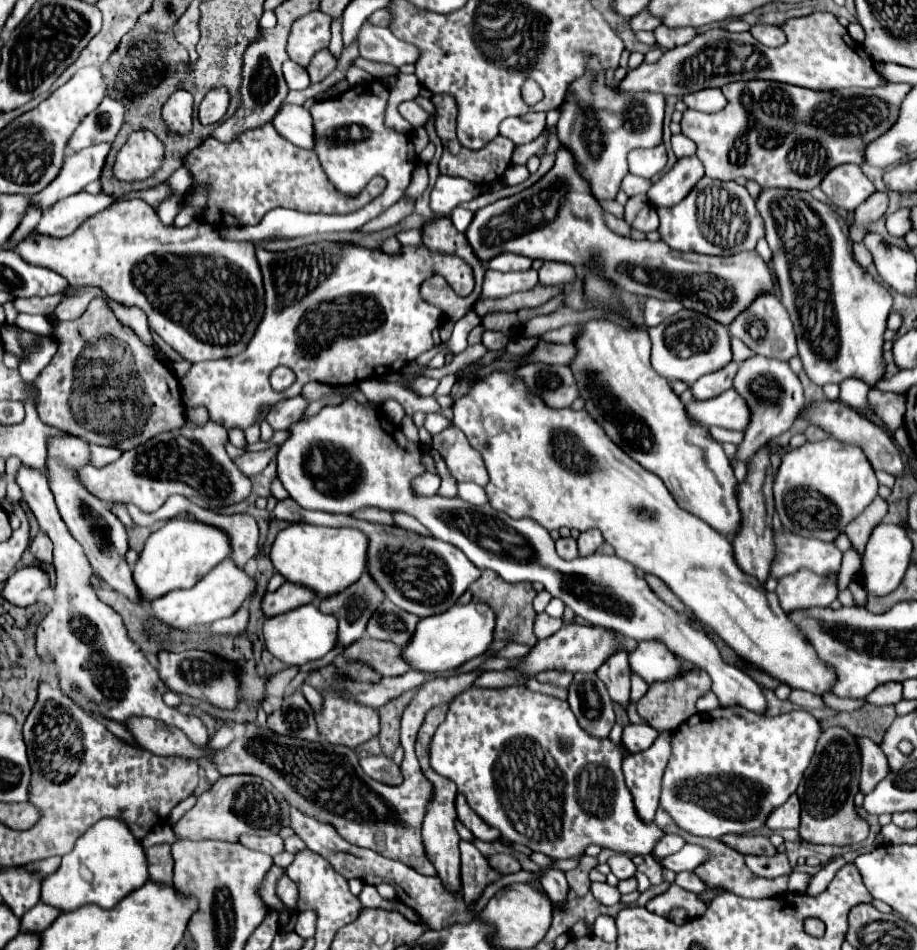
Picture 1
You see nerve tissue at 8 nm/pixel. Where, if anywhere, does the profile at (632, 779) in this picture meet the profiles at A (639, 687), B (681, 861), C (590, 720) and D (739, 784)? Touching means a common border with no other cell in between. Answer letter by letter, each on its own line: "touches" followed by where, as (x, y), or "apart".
A: apart
B: apart
C: apart
D: touches (664, 768)

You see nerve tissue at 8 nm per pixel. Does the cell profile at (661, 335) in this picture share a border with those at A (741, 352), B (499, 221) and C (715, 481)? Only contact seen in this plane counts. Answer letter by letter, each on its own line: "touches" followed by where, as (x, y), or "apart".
A: touches (730, 348)
B: touches (705, 316)
C: touches (650, 358)

